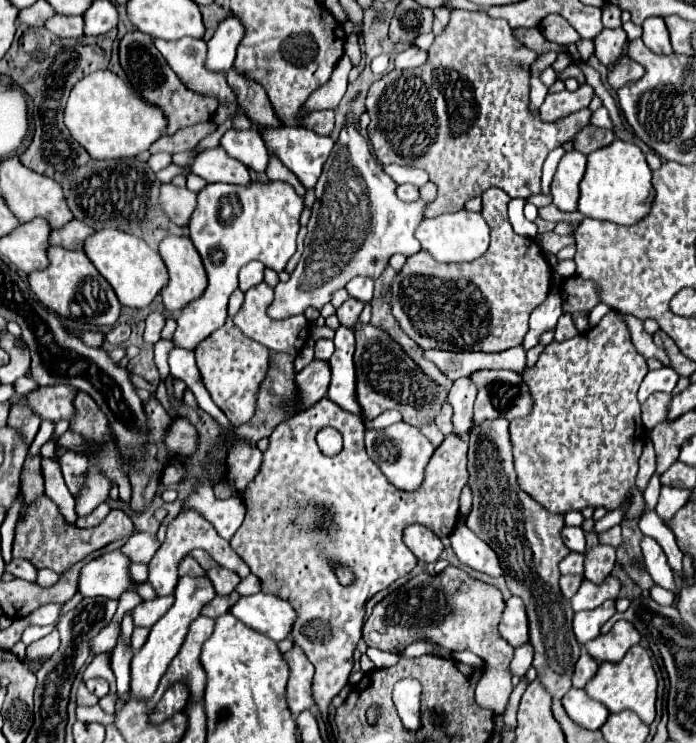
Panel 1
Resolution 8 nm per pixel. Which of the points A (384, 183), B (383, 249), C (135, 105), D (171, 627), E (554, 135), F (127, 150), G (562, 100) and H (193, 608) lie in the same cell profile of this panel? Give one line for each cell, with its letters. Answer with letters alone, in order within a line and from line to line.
A B
C F
D H
E
G

